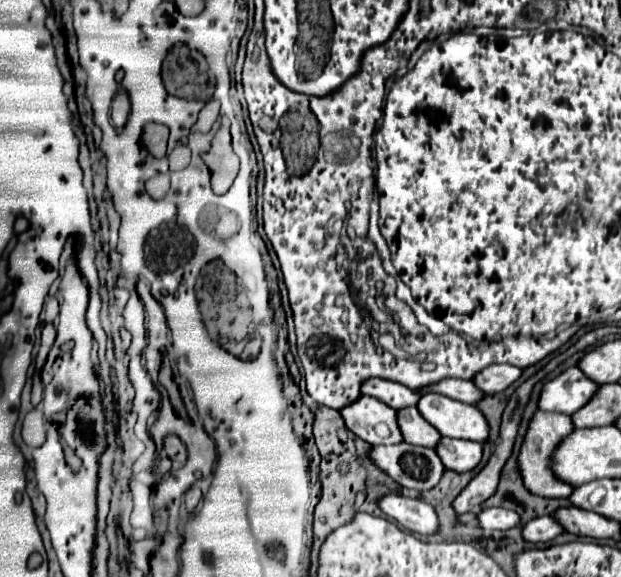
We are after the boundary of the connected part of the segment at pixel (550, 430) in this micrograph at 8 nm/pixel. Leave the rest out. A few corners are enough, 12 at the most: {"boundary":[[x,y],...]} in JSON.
{"boundary":[[535,412],[519,454],[529,492],[569,498],[551,470],[573,430],[571,416]]}

